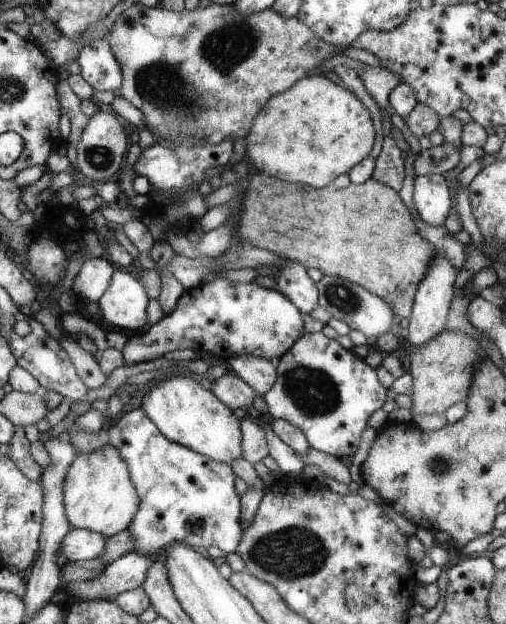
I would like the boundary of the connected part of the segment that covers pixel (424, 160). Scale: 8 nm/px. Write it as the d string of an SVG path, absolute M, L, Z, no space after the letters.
M444 143L433 146L430 150L422 150L421 155L413 161L414 178L456 169L460 165L460 149L460 146Z

